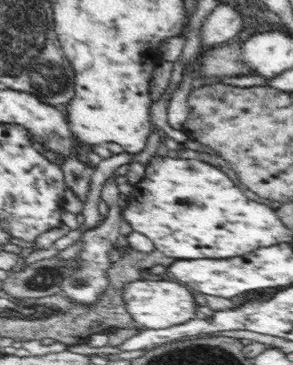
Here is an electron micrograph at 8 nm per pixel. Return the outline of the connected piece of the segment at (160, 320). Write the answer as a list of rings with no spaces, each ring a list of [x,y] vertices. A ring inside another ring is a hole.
[[[175,279],[134,280],[128,282],[122,288],[121,296],[129,320],[141,331],[165,329],[189,322],[189,320],[197,317],[197,313],[201,308],[197,305],[195,296],[187,289],[187,285]]]

